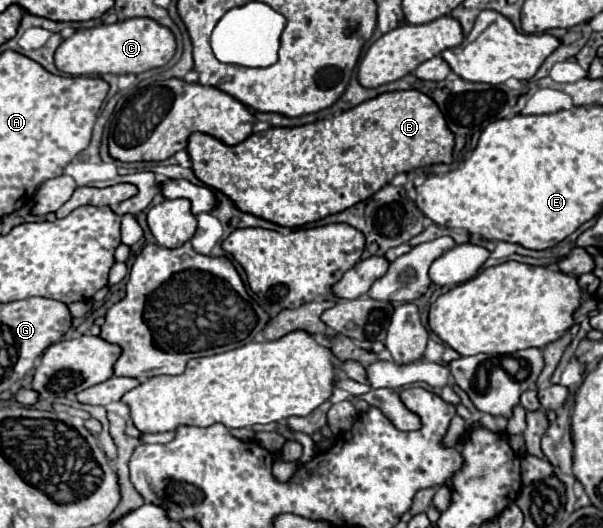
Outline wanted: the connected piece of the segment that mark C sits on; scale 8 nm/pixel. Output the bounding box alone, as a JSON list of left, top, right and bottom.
[54,18,176,76]

